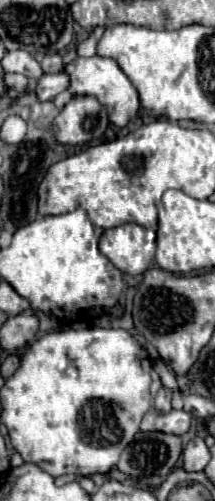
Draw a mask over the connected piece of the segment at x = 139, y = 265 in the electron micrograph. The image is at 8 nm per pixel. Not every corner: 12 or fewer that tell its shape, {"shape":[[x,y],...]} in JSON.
{"shape":[[129,223],[103,231],[99,251],[127,275],[155,257],[155,231]]}

